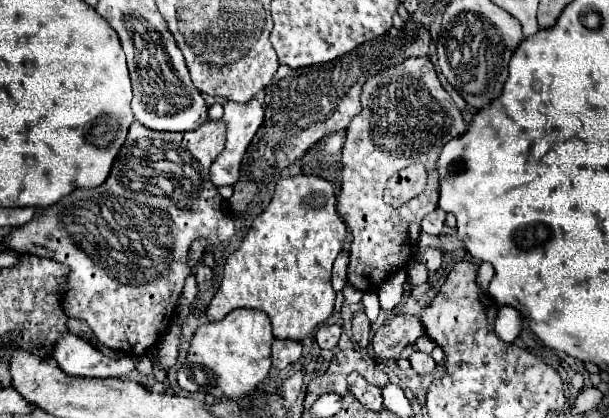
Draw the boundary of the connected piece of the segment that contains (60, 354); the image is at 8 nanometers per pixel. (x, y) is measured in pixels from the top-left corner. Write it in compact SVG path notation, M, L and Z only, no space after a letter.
M62 334L62 338L54 346L56 362L62 370L70 376L84 376L84 378L122 378L134 370L132 358L112 360L90 346L76 334Z

